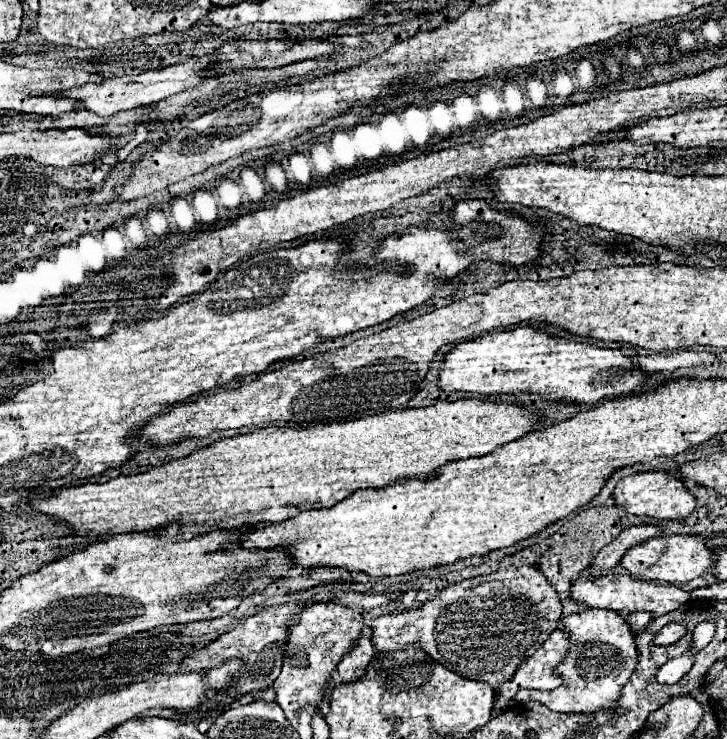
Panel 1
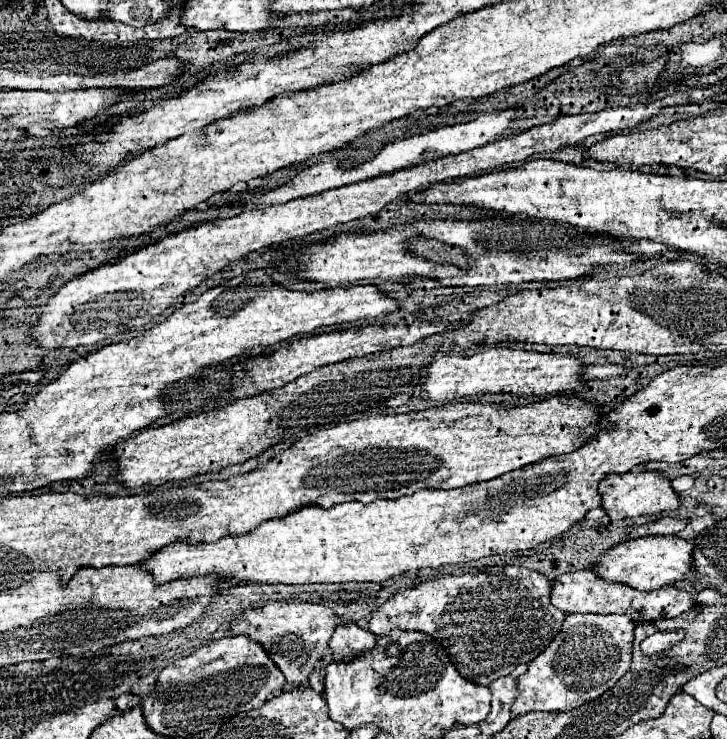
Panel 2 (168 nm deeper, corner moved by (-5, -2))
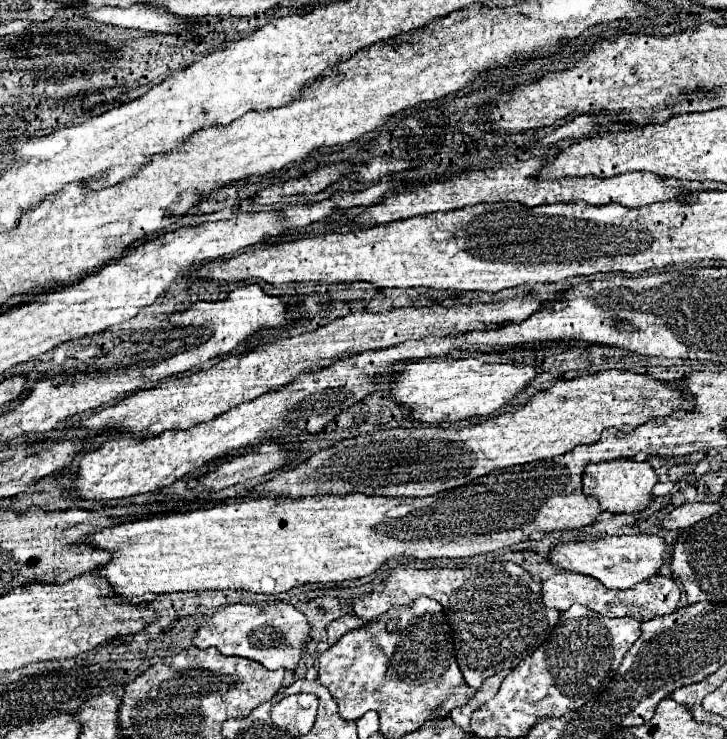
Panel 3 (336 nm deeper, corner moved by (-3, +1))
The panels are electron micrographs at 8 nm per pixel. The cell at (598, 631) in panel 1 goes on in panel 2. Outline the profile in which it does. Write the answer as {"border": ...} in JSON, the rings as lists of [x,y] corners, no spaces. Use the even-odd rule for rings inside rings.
{"border":[[[566,614],[562,630],[550,646],[538,654],[528,670],[518,676],[518,696],[512,704],[512,718],[526,712],[568,712],[574,710],[590,696],[600,696],[612,688],[630,668],[632,662],[634,622],[618,614]]]}

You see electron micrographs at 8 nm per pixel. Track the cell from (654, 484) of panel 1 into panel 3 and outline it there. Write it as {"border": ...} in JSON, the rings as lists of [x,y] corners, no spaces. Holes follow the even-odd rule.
{"border":[[[616,459],[616,461],[602,461],[602,463],[592,463],[584,469],[584,487],[582,491],[586,495],[594,495],[600,501],[602,511],[610,513],[640,513],[650,503],[654,501],[652,489],[658,483],[658,475],[654,469],[642,461],[632,461],[632,459]]]}

